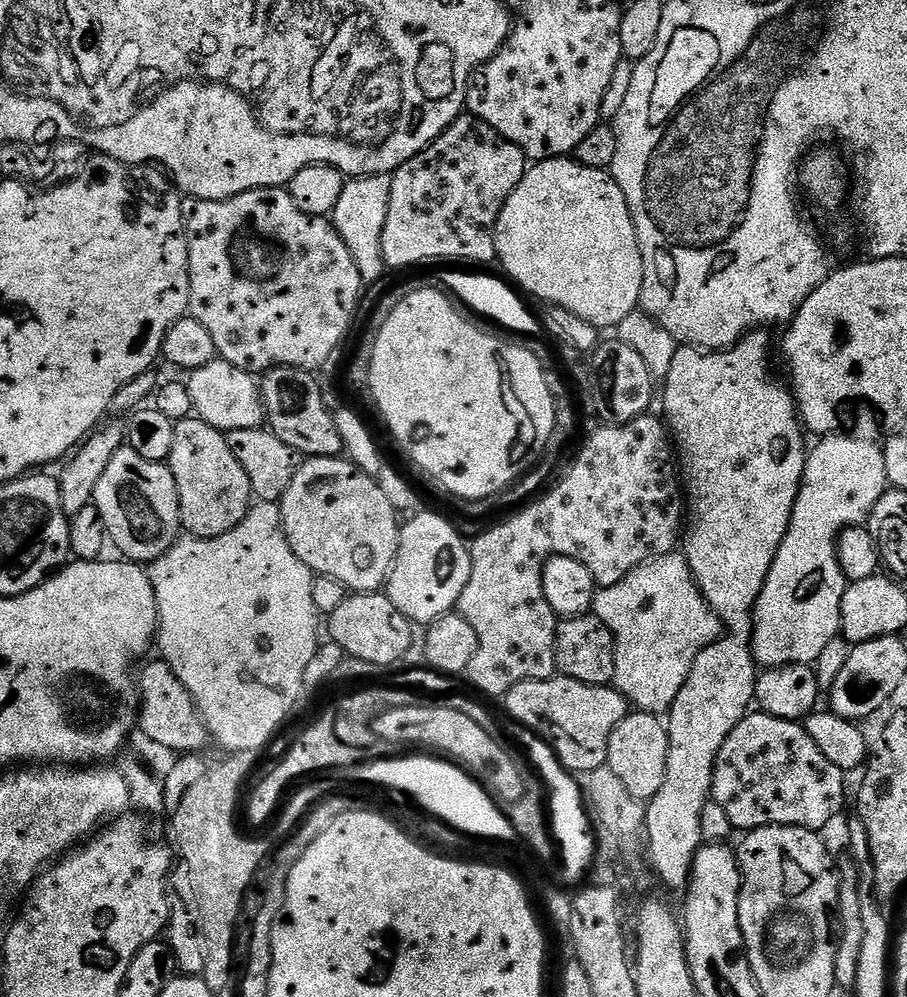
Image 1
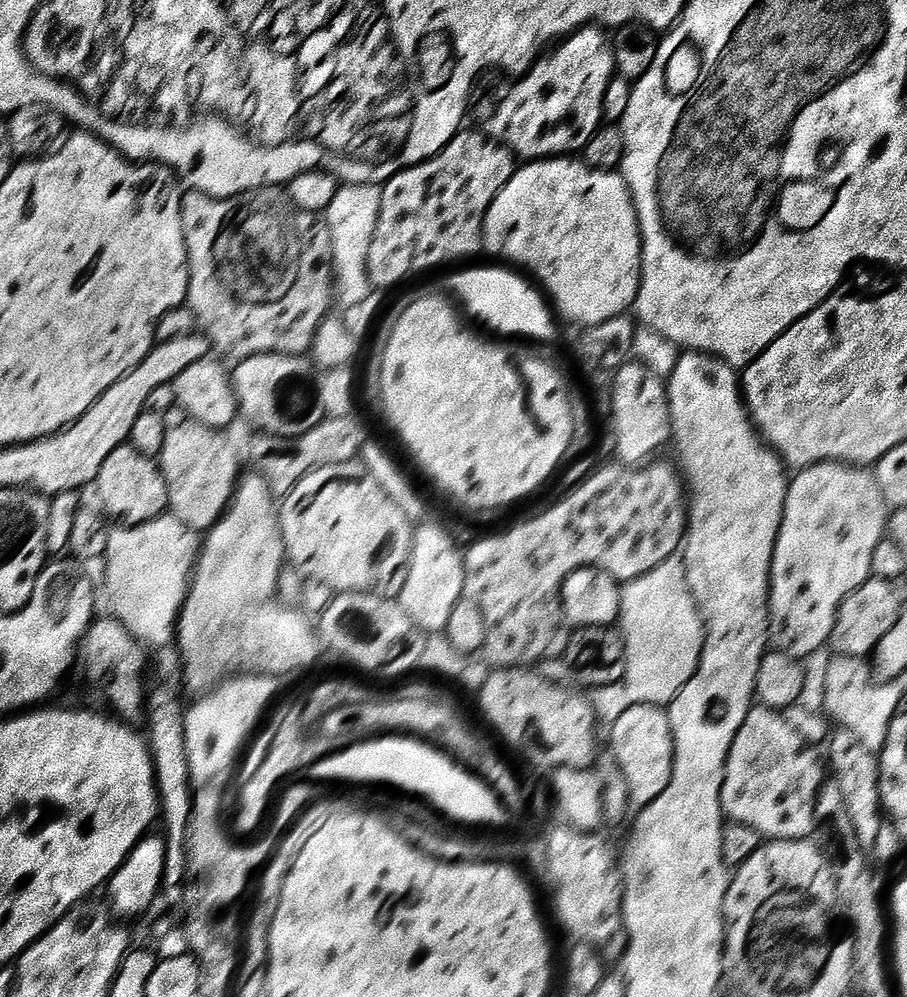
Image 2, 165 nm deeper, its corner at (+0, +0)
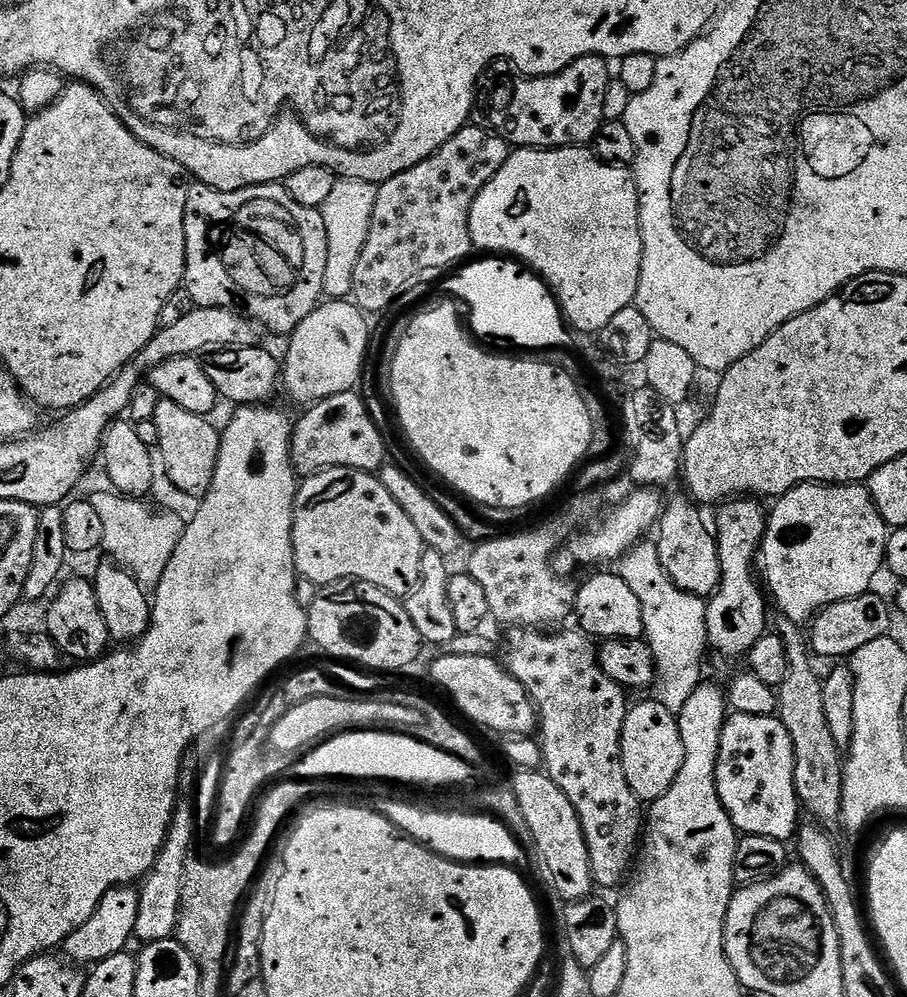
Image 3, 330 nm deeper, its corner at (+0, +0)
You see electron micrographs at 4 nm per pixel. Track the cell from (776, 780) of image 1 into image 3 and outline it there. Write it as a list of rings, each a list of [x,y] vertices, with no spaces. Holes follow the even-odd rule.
[[[735,711],[729,715],[724,722],[722,742],[718,750],[716,785],[718,798],[726,814],[732,819],[737,833],[785,842],[791,841],[791,836],[793,839],[797,835],[802,824],[802,805],[794,786],[794,742],[790,742],[786,726],[775,715],[758,717]]]

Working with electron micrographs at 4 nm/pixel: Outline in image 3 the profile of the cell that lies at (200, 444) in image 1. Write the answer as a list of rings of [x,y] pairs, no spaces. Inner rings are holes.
[[[163,398],[158,402],[158,410],[154,410],[152,421],[158,426],[158,456],[162,461],[163,475],[164,472],[168,475],[169,482],[178,491],[195,498],[203,497],[212,485],[214,470],[218,468],[221,429],[215,428],[209,417],[190,414],[190,410],[182,410],[178,402]]]

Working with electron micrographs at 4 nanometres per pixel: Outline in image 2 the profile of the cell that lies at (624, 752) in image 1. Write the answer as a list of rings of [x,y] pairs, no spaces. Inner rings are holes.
[[[647,704],[646,706],[630,706],[622,718],[610,725],[612,732],[612,756],[620,767],[619,779],[628,790],[628,799],[637,809],[644,808],[666,786],[670,786],[670,778],[674,770],[674,742],[672,727],[668,721],[667,711],[663,707]]]

